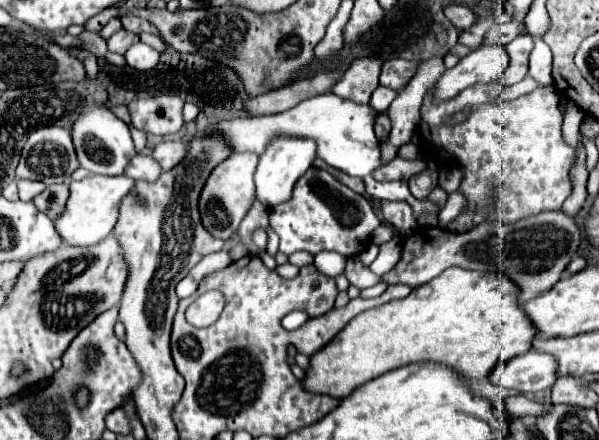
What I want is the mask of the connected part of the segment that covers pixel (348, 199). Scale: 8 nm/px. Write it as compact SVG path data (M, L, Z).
M313 167L297 181L289 203L279 203L269 211L269 225L279 235L279 251L287 257L297 251L311 255L335 251L343 257L355 257L381 223L363 195L351 191L327 171Z

